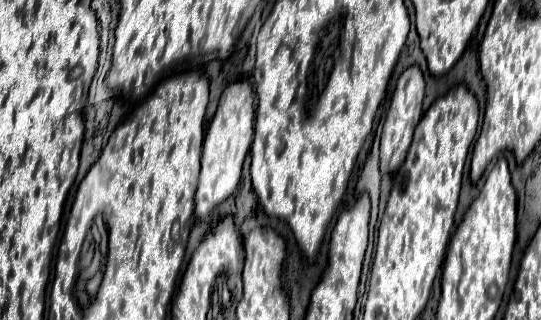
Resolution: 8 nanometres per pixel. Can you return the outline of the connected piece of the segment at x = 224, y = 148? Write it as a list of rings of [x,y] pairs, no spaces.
[[[239,80],[229,84],[219,100],[217,112],[207,128],[203,140],[203,156],[201,156],[201,172],[199,172],[199,186],[195,194],[195,216],[207,218],[209,212],[227,200],[241,178],[241,164],[249,152],[253,142],[253,124],[255,124],[255,96],[253,88],[247,80]]]

